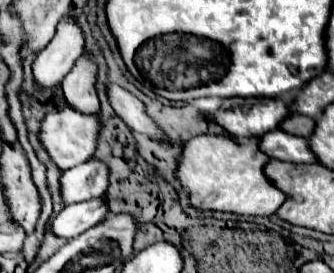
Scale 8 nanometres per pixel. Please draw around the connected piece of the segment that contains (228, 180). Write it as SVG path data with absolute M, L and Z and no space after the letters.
M197 135L185 143L181 161L177 165L177 181L189 195L189 205L209 211L225 211L251 217L269 217L285 201L285 193L275 189L263 173L263 165L269 161L259 151L257 139L247 145L235 143L223 135Z

